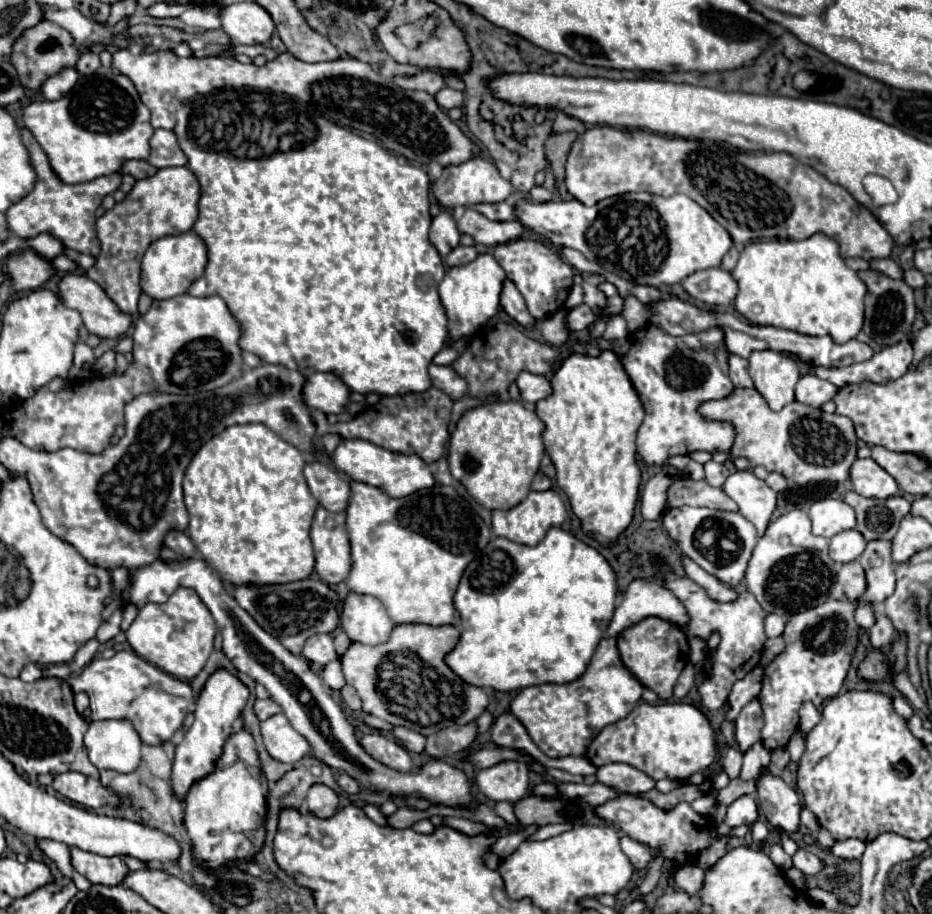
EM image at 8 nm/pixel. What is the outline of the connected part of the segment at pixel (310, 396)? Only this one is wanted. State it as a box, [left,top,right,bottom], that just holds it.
[304,372,350,414]

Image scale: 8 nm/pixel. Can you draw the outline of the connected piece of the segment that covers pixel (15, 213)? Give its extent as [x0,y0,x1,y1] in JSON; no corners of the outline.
[6,128,122,256]

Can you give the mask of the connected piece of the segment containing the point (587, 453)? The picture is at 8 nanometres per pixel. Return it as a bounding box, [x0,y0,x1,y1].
[536,350,644,544]

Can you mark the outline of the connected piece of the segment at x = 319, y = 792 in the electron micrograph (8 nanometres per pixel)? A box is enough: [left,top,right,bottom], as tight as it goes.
[306,784,338,818]

